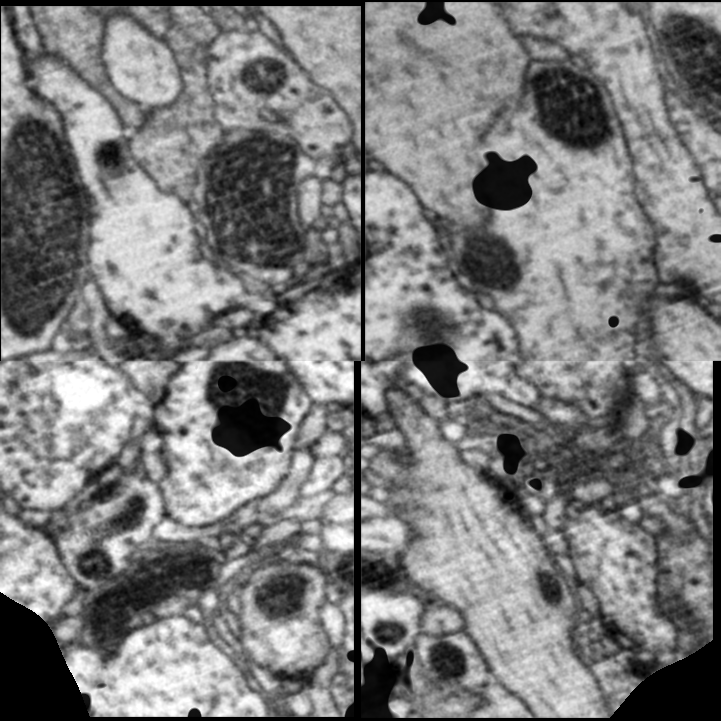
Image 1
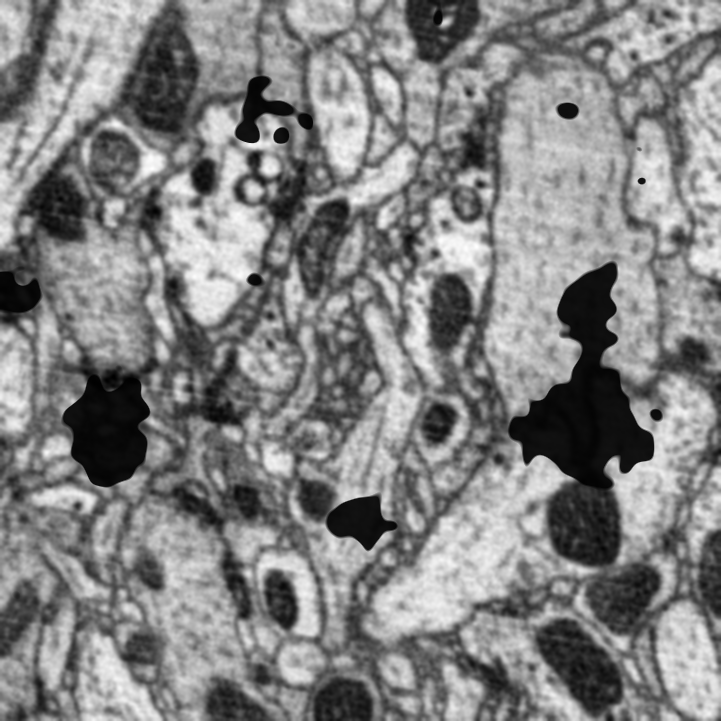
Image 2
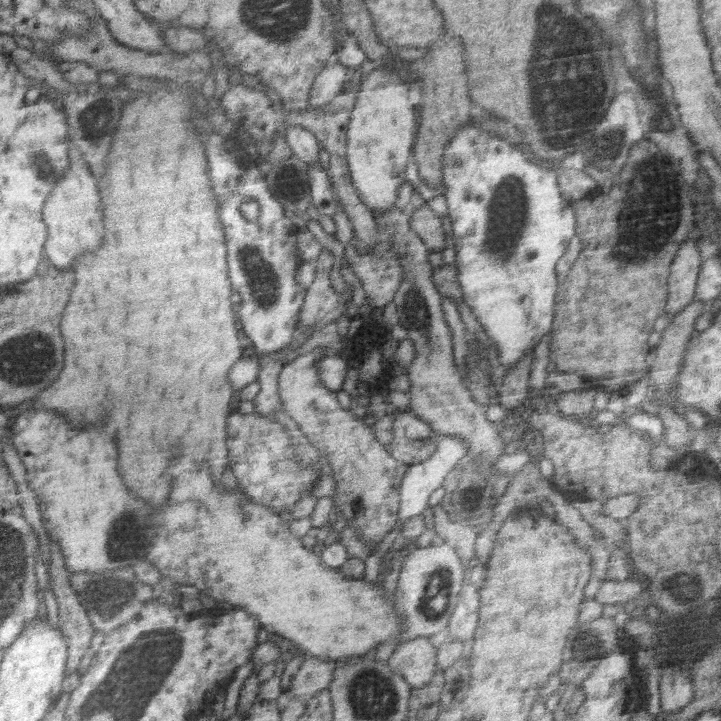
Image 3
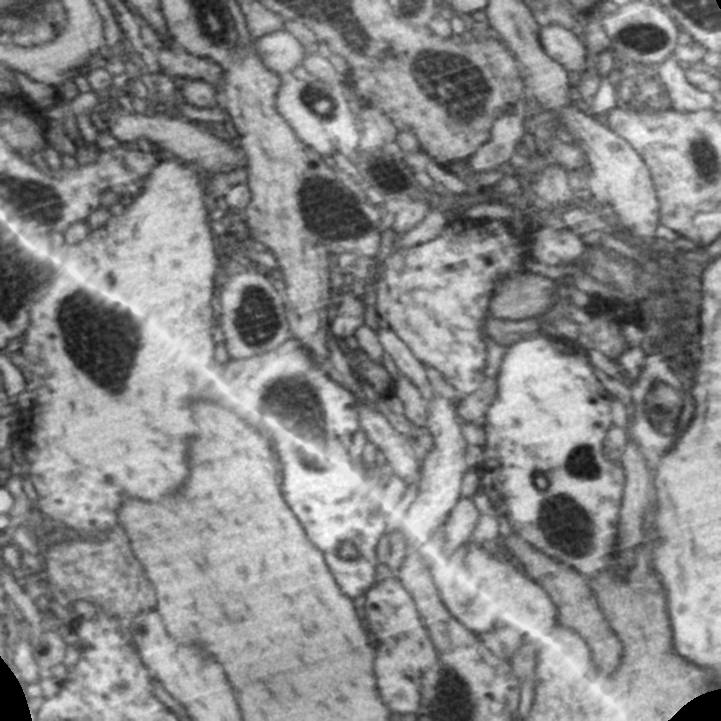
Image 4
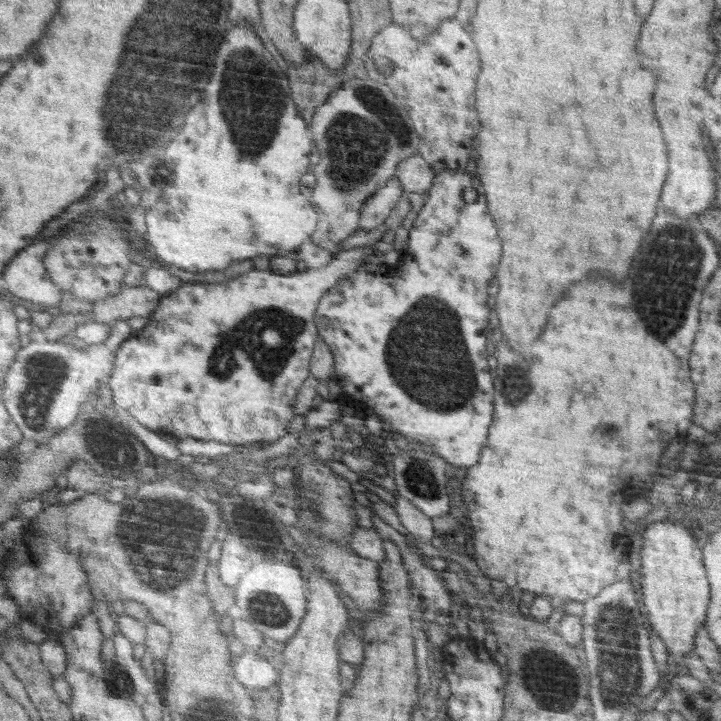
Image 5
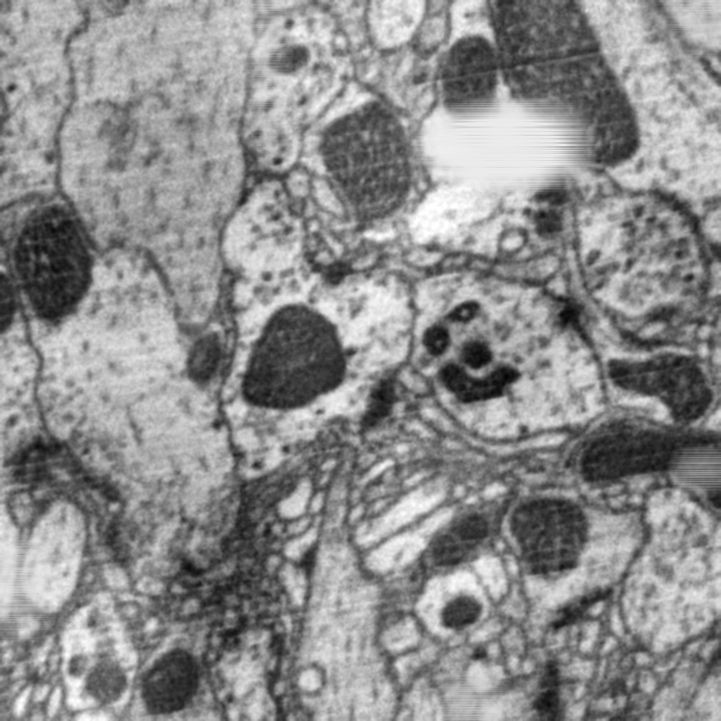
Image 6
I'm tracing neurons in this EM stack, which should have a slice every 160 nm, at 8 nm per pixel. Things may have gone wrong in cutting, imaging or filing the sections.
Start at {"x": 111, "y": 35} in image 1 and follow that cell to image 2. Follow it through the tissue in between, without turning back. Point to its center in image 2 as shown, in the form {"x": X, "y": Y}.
{"x": 341, "y": 110}

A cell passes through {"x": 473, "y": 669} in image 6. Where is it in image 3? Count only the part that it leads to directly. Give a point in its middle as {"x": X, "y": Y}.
{"x": 415, "y": 660}

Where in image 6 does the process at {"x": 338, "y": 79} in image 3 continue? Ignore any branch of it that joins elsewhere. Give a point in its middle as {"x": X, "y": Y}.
{"x": 361, "y": 145}

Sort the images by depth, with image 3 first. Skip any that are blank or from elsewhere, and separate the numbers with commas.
3, 2, 4, 5, 6, 1

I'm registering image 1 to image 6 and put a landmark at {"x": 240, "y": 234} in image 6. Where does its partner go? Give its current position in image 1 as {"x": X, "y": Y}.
{"x": 402, "y": 192}

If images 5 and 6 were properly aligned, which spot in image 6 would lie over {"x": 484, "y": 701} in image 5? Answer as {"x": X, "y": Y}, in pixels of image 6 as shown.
{"x": 236, "y": 701}

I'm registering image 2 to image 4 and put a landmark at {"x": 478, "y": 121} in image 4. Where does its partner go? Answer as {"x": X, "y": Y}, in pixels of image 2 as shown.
{"x": 143, "y": 512}

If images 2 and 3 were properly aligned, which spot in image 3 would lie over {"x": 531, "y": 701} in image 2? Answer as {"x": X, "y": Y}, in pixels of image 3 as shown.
{"x": 189, "y": 701}

